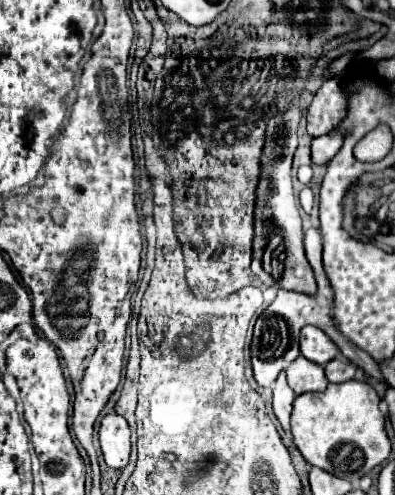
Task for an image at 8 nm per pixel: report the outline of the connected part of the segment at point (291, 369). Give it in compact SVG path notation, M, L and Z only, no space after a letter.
M298 357L292 361L286 369L288 385L296 395L308 393L308 391L324 391L328 381L324 375L324 367L308 361L306 357Z

